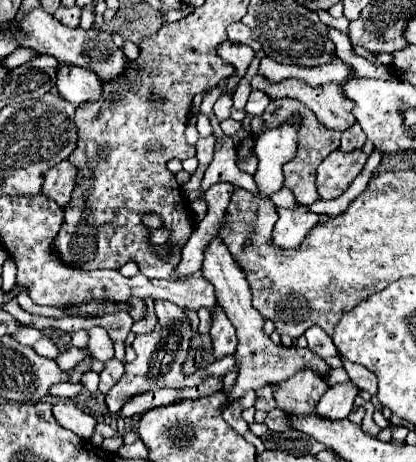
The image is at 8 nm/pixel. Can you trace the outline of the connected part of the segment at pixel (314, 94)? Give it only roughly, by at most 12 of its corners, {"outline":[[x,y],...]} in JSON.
{"outline":[[255,76],[253,88],[271,98],[297,98],[331,130],[345,132],[357,120],[353,100],[339,84],[321,90],[303,80],[269,84]]}

